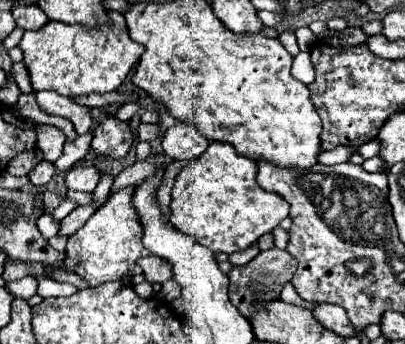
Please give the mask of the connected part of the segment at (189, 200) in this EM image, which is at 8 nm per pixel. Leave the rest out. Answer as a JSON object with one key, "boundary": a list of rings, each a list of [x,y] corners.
{"boundary":[[[210,142],[206,152],[184,166],[176,176],[170,202],[170,222],[212,252],[232,254],[252,246],[260,236],[272,232],[290,212],[290,204],[282,196],[258,186],[256,174],[256,162],[240,158],[232,144]]]}

